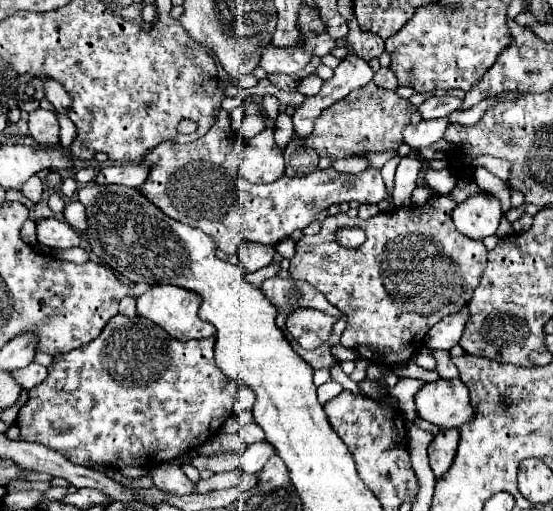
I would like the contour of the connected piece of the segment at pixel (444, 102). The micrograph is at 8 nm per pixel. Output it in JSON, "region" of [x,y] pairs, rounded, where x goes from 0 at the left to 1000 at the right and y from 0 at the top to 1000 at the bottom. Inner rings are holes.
{"region":[[[783,188],[783,192],[772,192],[761,207],[754,207],[758,223],[765,231],[805,231],[812,227],[816,219],[830,215],[834,211],[834,192],[823,192],[823,188]]]}

